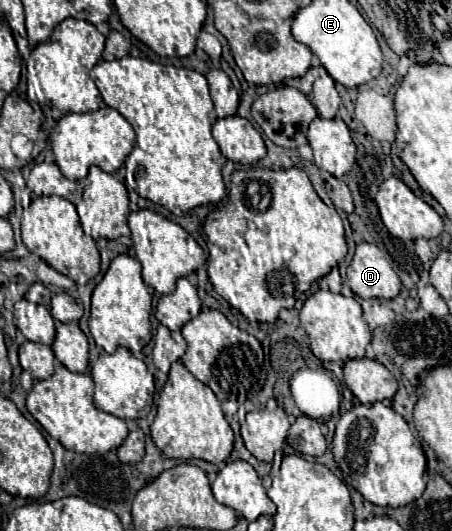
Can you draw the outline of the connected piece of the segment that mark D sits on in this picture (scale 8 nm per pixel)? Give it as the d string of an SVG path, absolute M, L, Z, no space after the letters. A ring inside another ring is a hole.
M360 242L346 270L352 292L360 298L392 300L400 294L402 282L376 244Z

